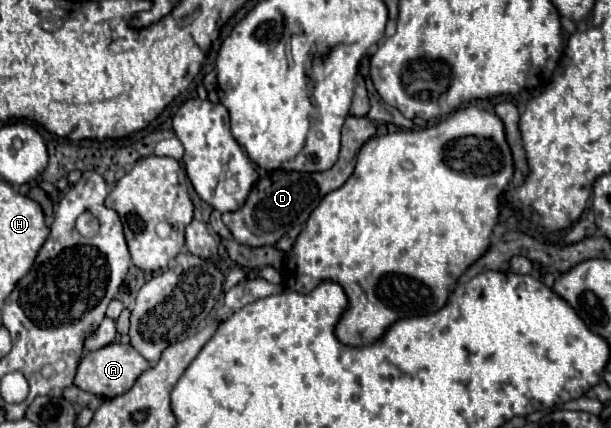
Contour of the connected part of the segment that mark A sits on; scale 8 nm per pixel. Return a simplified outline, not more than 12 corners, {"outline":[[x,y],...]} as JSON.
{"outline":[[131,344],[83,356],[73,384],[103,398],[127,392],[151,364]]}

